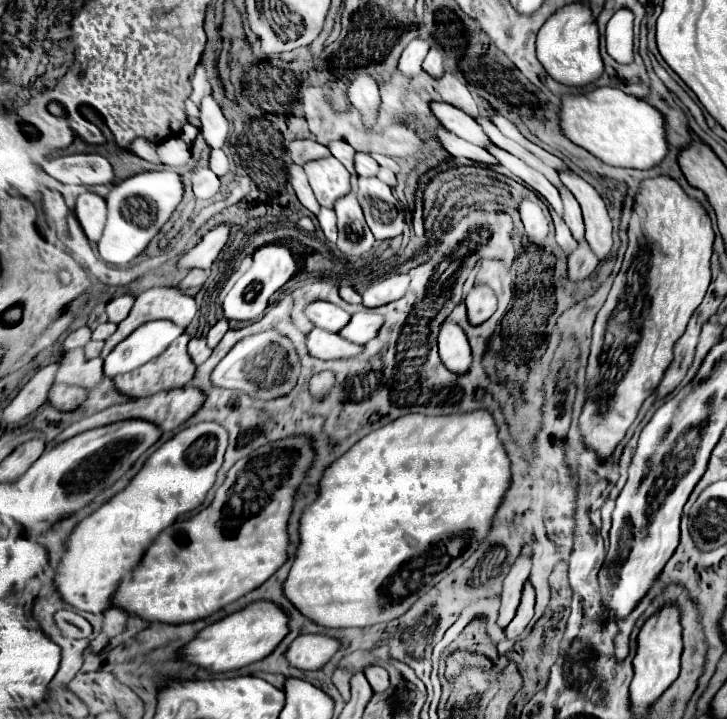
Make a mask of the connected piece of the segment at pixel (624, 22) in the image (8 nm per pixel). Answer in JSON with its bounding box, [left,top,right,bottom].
[606,9,634,64]

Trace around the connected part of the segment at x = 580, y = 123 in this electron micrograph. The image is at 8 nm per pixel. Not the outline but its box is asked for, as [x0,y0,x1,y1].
[560,88,668,170]

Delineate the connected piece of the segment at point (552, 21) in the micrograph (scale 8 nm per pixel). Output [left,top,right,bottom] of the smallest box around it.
[536,4,604,86]

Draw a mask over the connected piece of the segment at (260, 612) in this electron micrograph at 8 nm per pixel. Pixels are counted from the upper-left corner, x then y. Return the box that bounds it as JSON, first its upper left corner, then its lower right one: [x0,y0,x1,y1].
[184,602,288,672]

